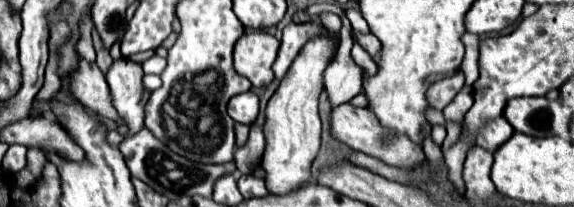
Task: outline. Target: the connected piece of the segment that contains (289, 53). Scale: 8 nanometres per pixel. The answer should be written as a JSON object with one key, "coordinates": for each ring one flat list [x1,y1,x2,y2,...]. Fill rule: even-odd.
{"coordinates":[[292,22,292,24,288,24,284,28,284,36,282,36,282,44,280,44,280,50,278,50,278,58,274,62,274,74,276,74,276,78,280,80,288,72,292,60,296,58,296,54,300,52,300,48,310,38,314,38,316,34,324,34,324,32,328,32,328,30,324,30,322,26,318,26,314,22,306,22,306,24,294,24]]}

